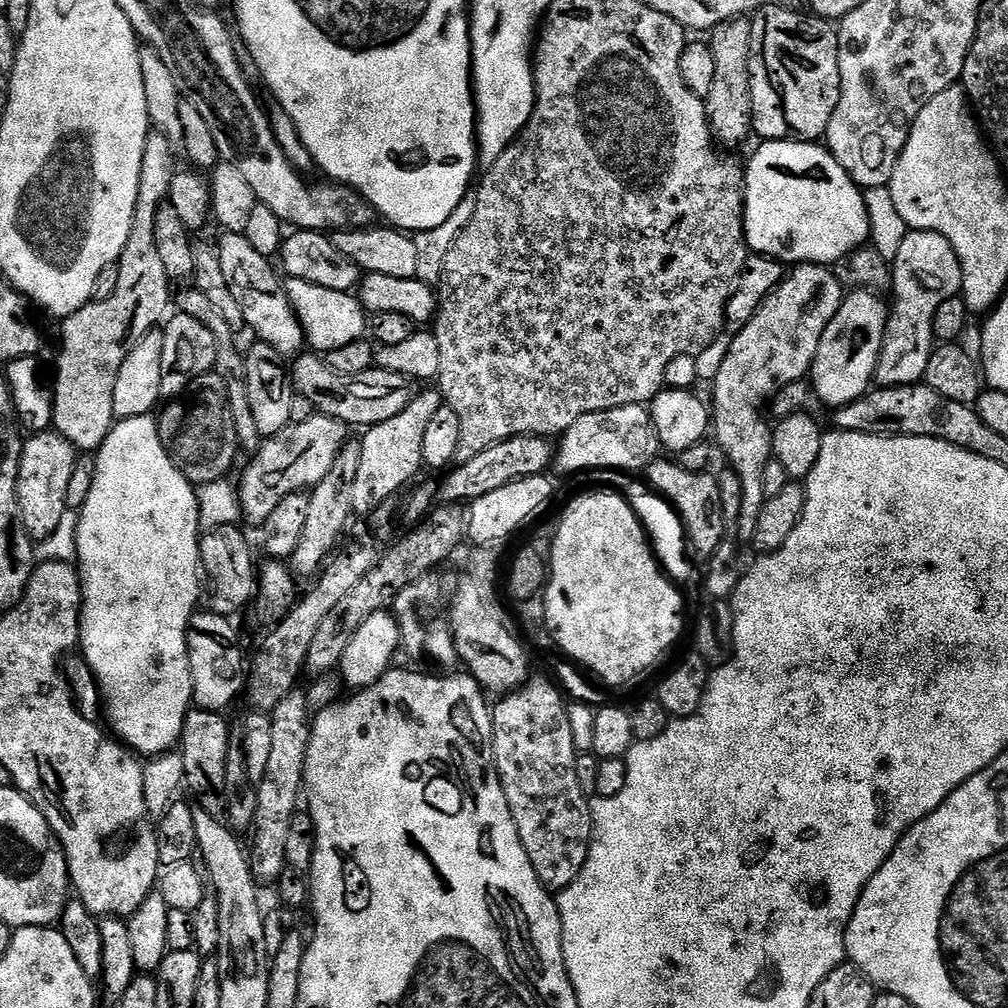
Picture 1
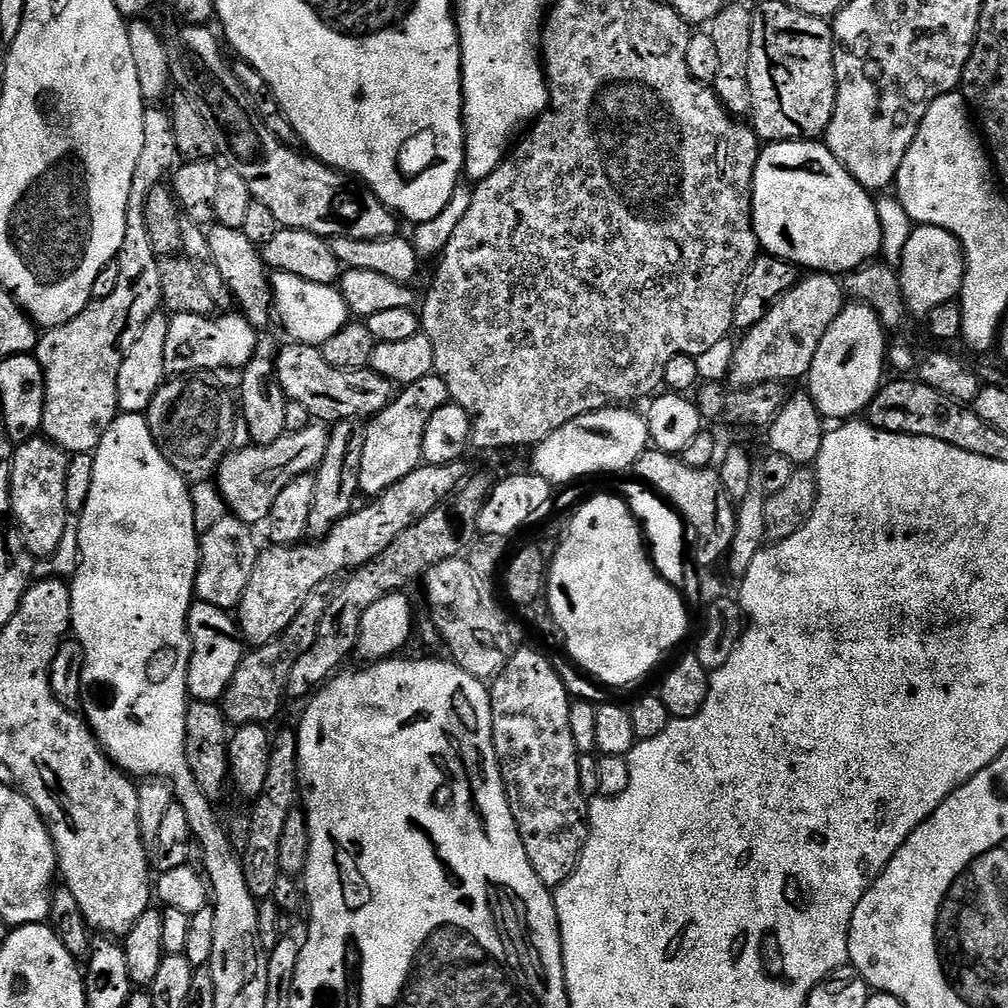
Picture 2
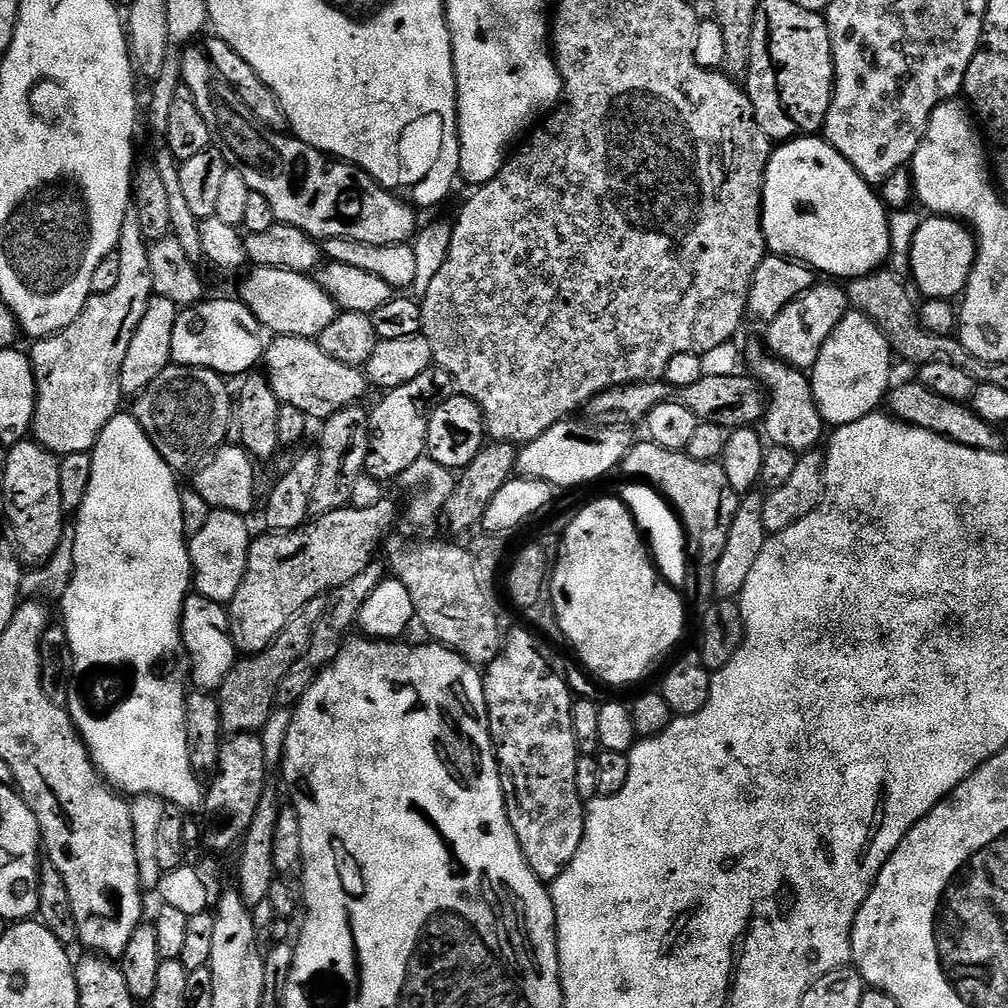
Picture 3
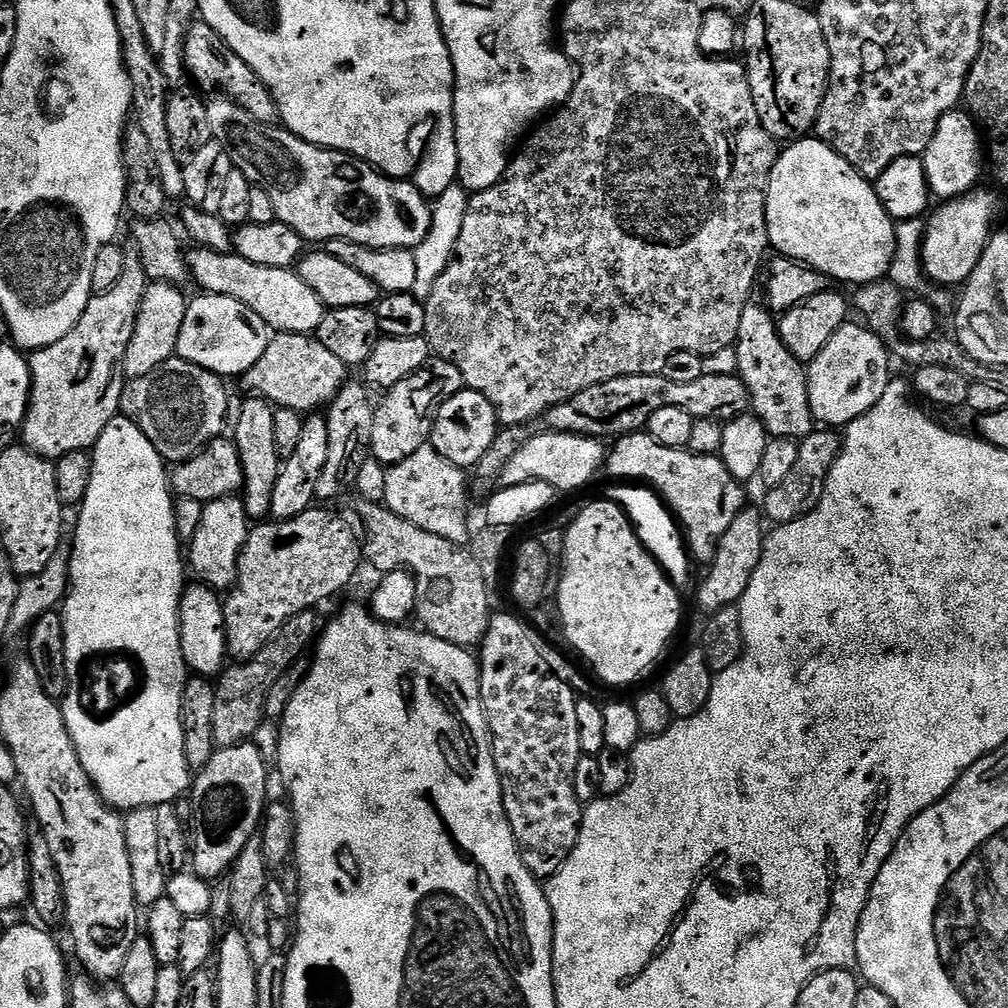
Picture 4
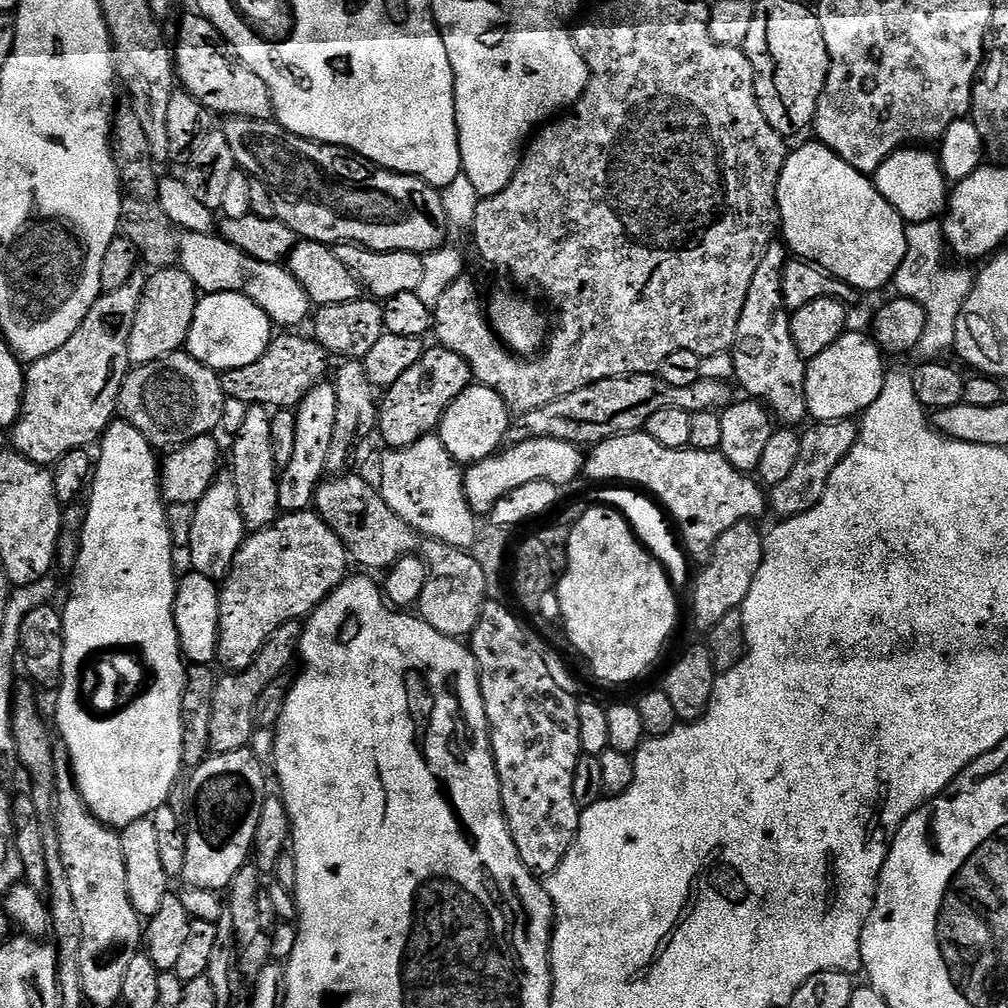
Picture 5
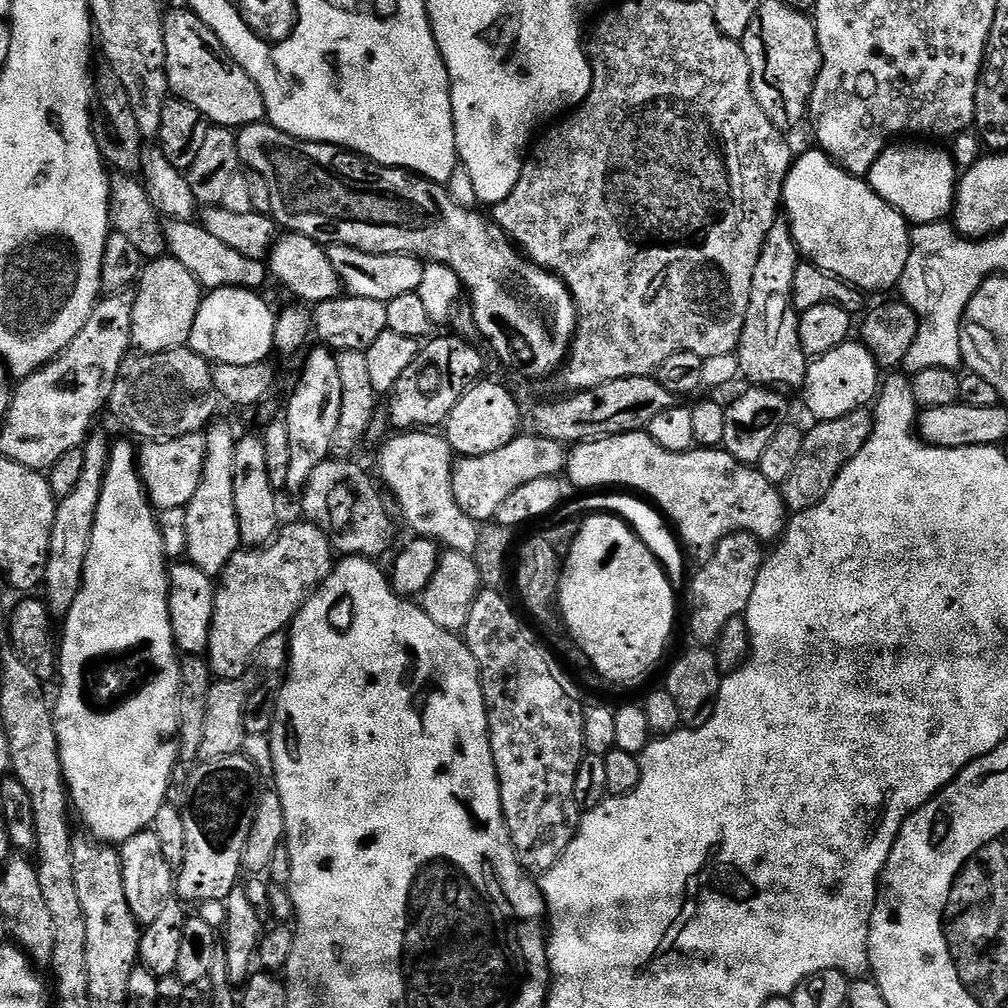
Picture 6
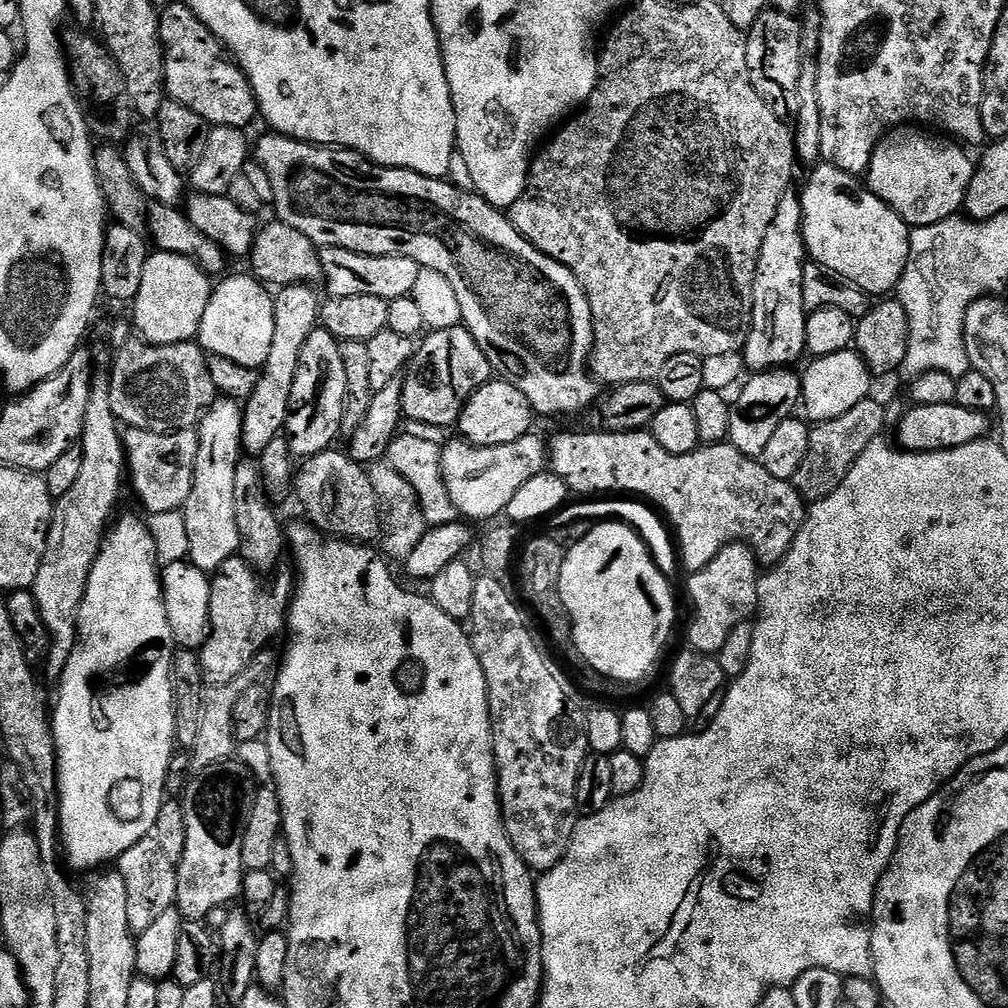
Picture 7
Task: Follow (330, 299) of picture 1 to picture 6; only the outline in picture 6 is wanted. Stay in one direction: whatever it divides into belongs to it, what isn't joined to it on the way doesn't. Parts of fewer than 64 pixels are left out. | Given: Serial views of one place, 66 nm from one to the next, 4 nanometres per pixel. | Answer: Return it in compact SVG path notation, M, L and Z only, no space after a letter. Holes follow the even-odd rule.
M164 220L164 237L168 243L167 255L173 256L190 274L196 276L201 289L211 290L213 288L251 288L253 290L263 289L264 283L269 283L270 273L265 261L246 258L246 254L238 254L210 234L203 223L196 220Z

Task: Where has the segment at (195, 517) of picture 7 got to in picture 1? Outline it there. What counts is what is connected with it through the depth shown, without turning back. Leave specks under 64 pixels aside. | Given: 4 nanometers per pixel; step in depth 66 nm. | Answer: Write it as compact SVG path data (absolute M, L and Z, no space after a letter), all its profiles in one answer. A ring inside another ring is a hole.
M231 524L222 526L213 532L204 532L200 541L200 566L203 575L206 577L206 592L212 595L211 611L217 612L220 616L229 618L235 617L235 612L240 612L248 603L253 603L258 592L258 572L252 569L252 548L244 537L243 527Z

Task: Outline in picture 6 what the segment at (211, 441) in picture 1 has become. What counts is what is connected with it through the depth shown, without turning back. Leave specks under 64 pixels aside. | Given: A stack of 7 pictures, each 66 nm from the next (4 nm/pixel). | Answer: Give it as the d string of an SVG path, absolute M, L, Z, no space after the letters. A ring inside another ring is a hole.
M187 346L165 352L140 352L127 356L118 370L110 401L110 412L134 435L144 436L140 438L145 441L177 440L179 436L204 432L217 419L216 411L219 408L222 408L222 401L214 390L212 364Z

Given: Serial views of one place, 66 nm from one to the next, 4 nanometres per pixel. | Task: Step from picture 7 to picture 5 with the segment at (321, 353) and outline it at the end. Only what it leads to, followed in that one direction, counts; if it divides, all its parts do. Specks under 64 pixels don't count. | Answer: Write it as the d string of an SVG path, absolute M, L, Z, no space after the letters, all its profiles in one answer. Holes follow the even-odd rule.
M335 383L316 384L294 413L297 420L294 454L291 455L288 467L281 471L278 486L278 502L280 511L284 514L309 511L316 499L316 491L328 472L330 438L334 438L334 422L338 418L338 394Z

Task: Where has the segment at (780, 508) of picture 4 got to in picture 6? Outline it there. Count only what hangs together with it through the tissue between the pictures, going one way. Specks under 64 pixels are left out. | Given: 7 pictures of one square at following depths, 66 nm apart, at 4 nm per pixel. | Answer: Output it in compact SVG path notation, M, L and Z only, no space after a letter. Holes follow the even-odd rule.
M859 408L850 414L842 414L842 418L833 420L816 420L812 429L804 432L802 454L798 454L798 462L790 478L779 485L779 490L784 495L784 505L789 513L805 512L810 506L818 506L826 494L834 486L838 474L852 461L866 446L870 434L874 430L874 418L868 408Z

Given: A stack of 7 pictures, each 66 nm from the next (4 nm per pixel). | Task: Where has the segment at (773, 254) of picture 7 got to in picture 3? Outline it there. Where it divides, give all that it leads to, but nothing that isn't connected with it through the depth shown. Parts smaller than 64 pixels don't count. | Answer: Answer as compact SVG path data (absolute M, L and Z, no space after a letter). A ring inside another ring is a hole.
M756 344L746 348L746 368L759 380L768 399L762 421L762 432L767 443L797 454L813 451L819 445L816 443L825 439L826 425L818 410L818 402L814 402L811 379L801 369L785 364L761 345L760 348Z

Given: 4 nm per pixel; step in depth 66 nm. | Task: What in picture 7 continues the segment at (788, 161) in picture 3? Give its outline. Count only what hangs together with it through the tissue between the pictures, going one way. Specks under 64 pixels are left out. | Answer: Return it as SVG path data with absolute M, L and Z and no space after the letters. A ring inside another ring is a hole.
M820 162L809 172L812 173L800 192L804 246L809 257L834 270L834 274L842 274L842 278L854 282L873 297L891 293L888 291L899 285L906 270L910 226L889 204L865 190L857 177L838 170L833 164Z

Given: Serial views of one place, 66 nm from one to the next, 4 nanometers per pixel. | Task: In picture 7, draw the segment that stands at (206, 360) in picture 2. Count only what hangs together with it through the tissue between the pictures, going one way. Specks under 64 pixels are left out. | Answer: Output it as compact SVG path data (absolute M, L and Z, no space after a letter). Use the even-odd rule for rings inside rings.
M251 274L223 280L213 287L206 314L202 314L198 343L205 353L259 370L270 354L270 342L274 342L273 293Z

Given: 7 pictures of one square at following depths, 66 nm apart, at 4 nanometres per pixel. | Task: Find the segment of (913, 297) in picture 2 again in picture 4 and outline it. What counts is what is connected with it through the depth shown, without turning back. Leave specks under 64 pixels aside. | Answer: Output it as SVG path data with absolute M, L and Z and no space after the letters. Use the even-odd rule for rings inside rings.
M980 186L964 196L945 199L941 204L944 205L936 213L933 211L927 217L928 224L926 220L926 229L922 234L922 272L933 285L963 286L967 284L970 274L974 274L974 266L978 266L988 239L997 227L1000 200Z

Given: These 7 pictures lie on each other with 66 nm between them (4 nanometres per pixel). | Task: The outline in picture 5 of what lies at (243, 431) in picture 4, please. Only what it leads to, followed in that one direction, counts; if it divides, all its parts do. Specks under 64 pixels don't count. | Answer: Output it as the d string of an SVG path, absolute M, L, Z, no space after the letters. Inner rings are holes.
M253 404L243 409L240 429L232 440L232 469L234 490L238 490L238 510L249 533L268 528L282 514L278 502L281 469L274 458L271 420L273 413L265 405Z

